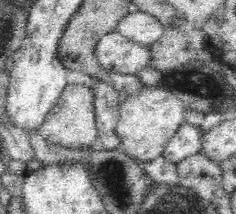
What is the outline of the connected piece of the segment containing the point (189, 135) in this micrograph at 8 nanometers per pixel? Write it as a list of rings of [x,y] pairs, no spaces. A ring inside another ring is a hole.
[[[183,123],[167,144],[163,155],[169,162],[177,165],[182,159],[200,151],[202,134],[195,126]]]

